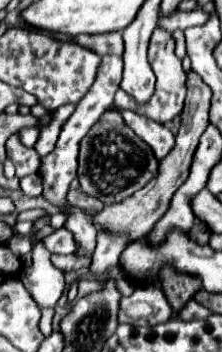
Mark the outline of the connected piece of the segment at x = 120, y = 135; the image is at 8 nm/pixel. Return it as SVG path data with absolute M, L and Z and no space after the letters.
M118 108L106 110L100 120L90 128L88 136L80 142L78 154L78 182L80 190L88 196L98 198L104 204L120 202L140 190L158 172L158 160L154 158L150 146L142 142L132 128L124 124L122 112Z

